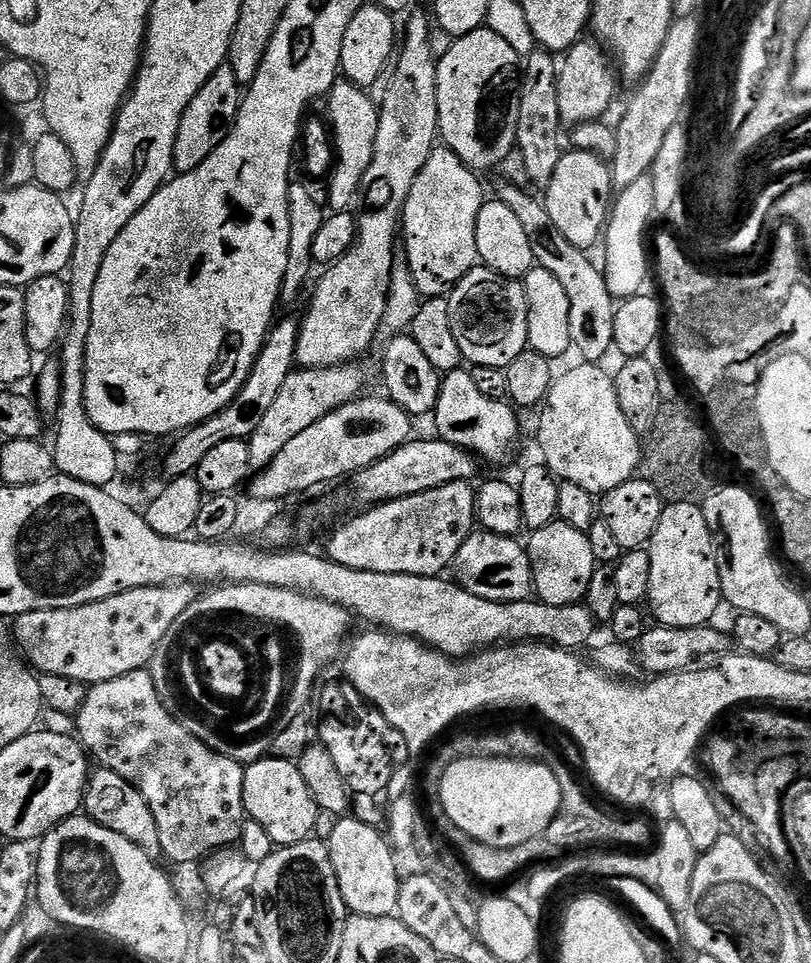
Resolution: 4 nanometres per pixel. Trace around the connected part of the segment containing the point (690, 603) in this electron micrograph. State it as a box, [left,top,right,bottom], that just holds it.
[646,502,722,628]

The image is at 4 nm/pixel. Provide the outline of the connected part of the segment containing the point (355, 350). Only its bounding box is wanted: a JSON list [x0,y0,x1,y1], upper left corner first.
[296,11,440,368]

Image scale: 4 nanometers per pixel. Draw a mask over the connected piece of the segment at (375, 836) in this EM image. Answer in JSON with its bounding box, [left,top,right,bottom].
[326,814,402,918]

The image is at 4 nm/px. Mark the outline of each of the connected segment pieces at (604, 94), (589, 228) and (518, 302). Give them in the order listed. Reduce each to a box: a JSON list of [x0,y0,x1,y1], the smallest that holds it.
[[556,38,618,126],[542,150,614,250],[446,266,528,368]]

